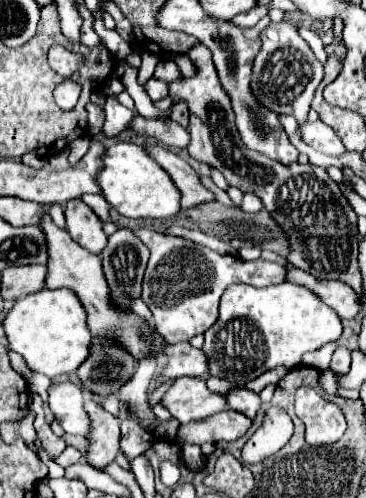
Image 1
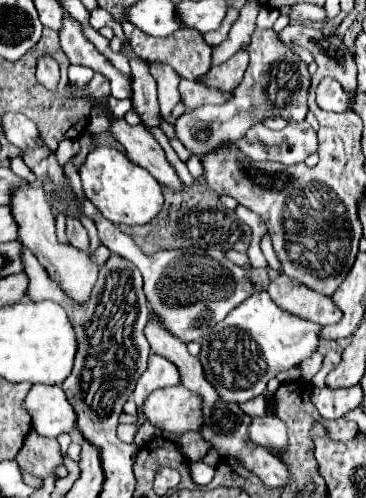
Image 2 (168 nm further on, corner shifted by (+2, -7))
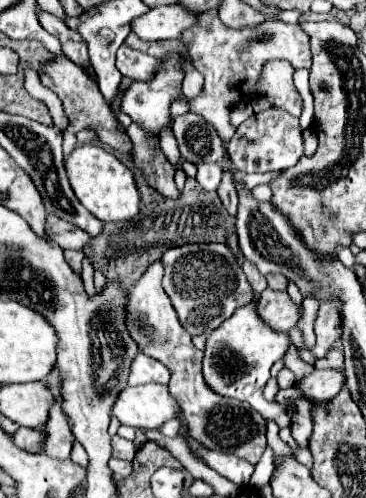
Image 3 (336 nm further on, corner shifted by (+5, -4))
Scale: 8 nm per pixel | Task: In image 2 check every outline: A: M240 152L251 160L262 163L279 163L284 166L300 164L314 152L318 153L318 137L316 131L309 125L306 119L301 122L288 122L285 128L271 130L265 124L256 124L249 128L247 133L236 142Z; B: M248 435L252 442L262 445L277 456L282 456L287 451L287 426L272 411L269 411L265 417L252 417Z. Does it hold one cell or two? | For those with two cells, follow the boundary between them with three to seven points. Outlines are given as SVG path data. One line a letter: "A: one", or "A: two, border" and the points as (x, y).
A: one
B: one

